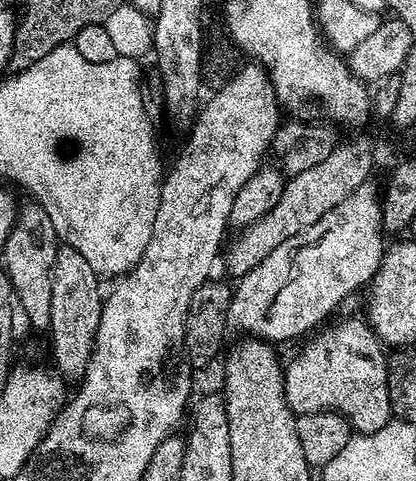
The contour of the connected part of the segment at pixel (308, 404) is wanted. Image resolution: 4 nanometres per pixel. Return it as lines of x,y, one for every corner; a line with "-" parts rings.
343,319
347,320
316,331
300,350
299,357
286,365
283,381
287,407
296,417
338,412
356,433
376,432
393,419
387,385
388,353
370,324
362,319

